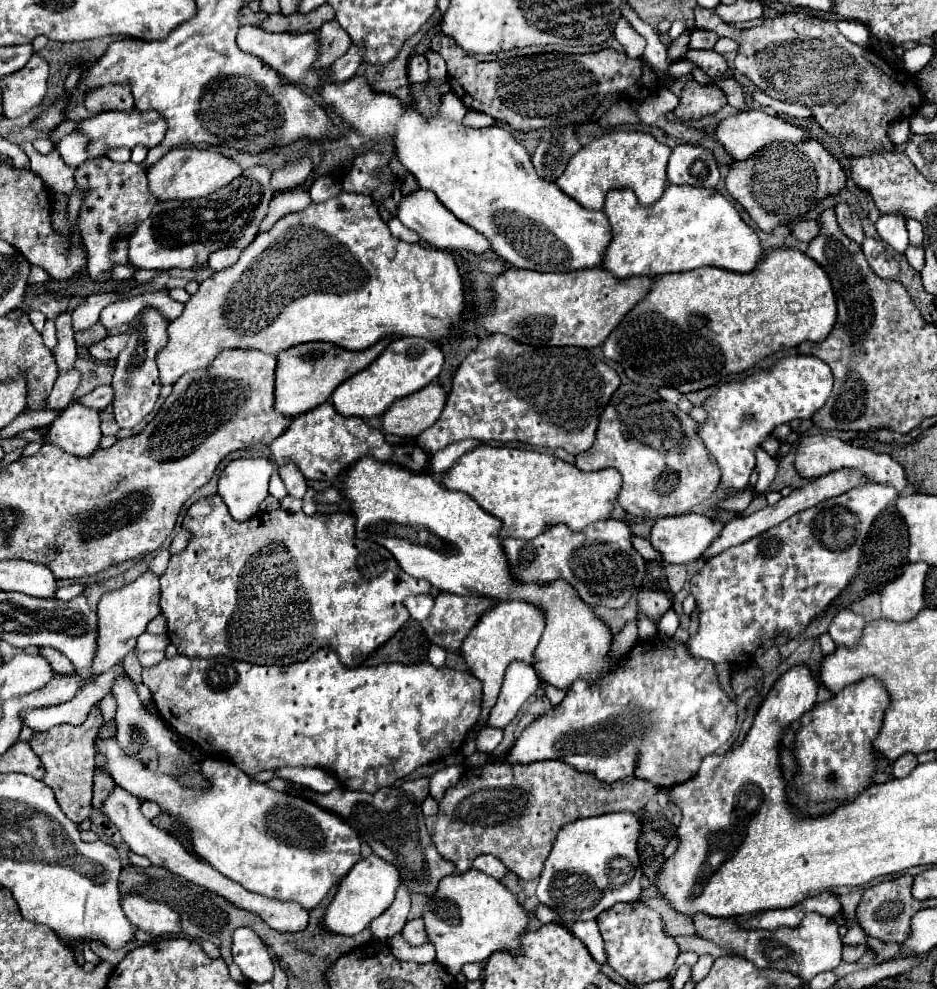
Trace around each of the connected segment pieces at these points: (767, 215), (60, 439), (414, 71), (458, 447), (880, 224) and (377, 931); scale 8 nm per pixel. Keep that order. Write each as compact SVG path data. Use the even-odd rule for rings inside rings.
M804 140L798 144L792 142L778 142L778 146L766 146L760 154L752 154L752 158L732 162L726 176L726 190L730 196L738 200L738 204L752 216L760 230L774 232L778 226L798 222L806 214L806 204L820 202L826 196L836 196L846 186L846 172L838 164L838 160L818 142L818 140Z
M72 402L64 412L60 412L46 434L52 444L62 446L70 454L82 458L94 454L102 438L100 410L88 408L80 402Z
M418 54L418 56L414 56L414 58L410 60L408 76L410 76L410 80L416 82L416 84L424 84L424 82L430 80L430 76L428 76L428 62L426 62L426 58L424 58L422 54Z
M462 440L462 442L450 444L448 448L440 448L438 452L430 452L428 456L432 458L432 470L436 470L438 474L444 474L462 454L466 454L474 446L480 446L480 442L476 442L476 440Z
M888 214L888 216L880 216L880 220L876 222L876 230L880 234L880 238L898 254L904 254L908 248L908 230L904 224L904 218L898 214Z
M400 886L396 890L394 902L378 918L372 920L372 924L370 924L372 934L382 940L392 938L394 934L398 934L404 928L404 924L408 920L408 912L410 912L410 892L404 886Z

